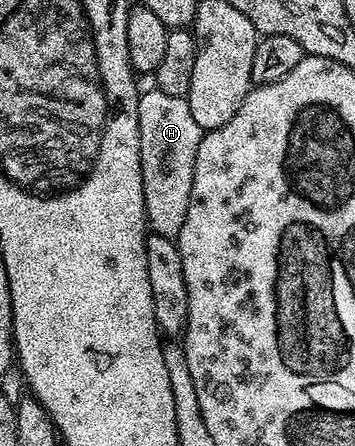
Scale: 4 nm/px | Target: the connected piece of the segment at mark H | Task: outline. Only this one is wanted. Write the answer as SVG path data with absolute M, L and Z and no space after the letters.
M157 89L141 94L138 136L144 211L149 231L175 240L180 235L182 224L186 224L186 208L190 208L190 188L194 184L194 160L202 137L202 131L190 113L187 98L166 96L166 92Z

